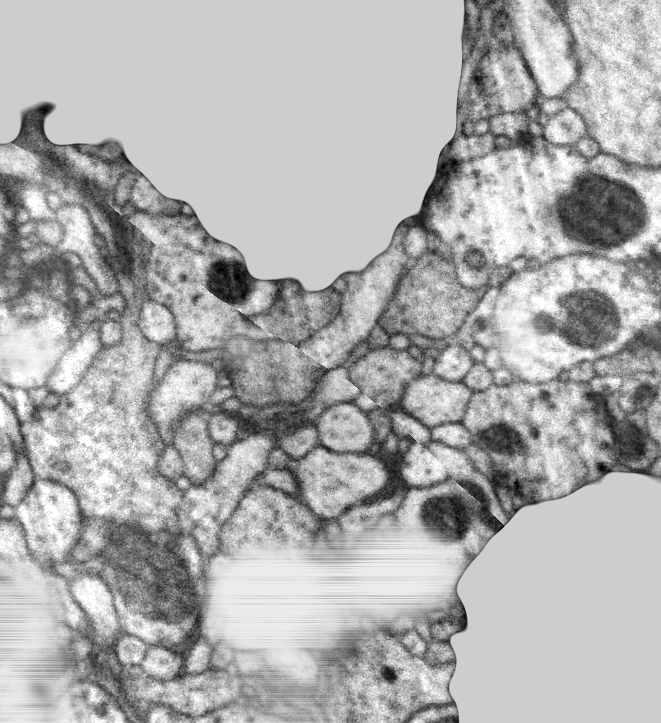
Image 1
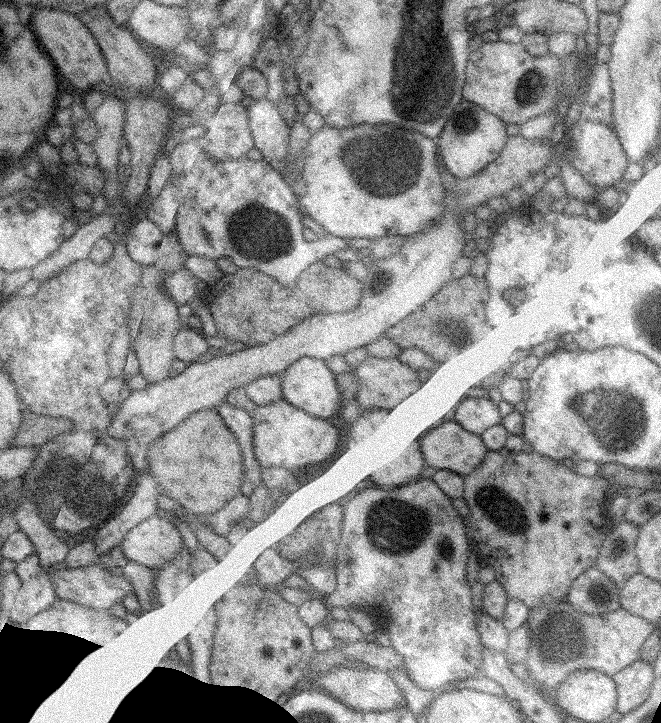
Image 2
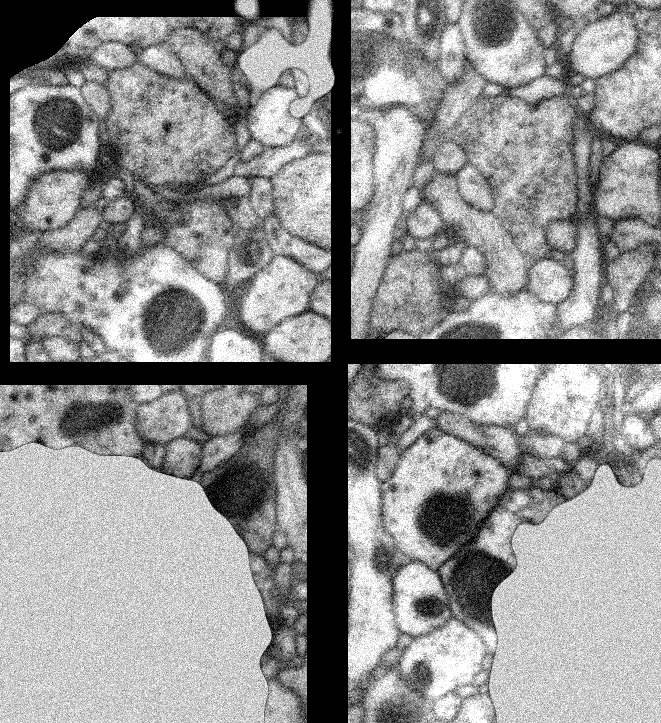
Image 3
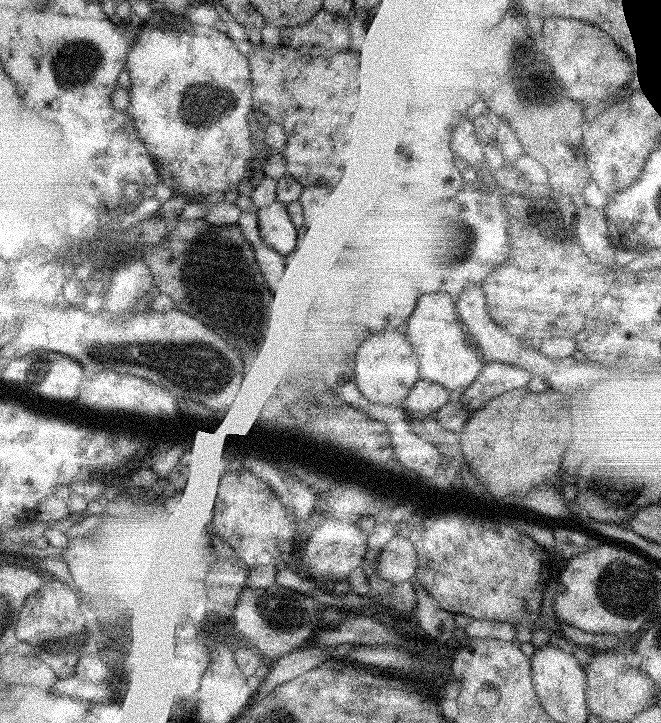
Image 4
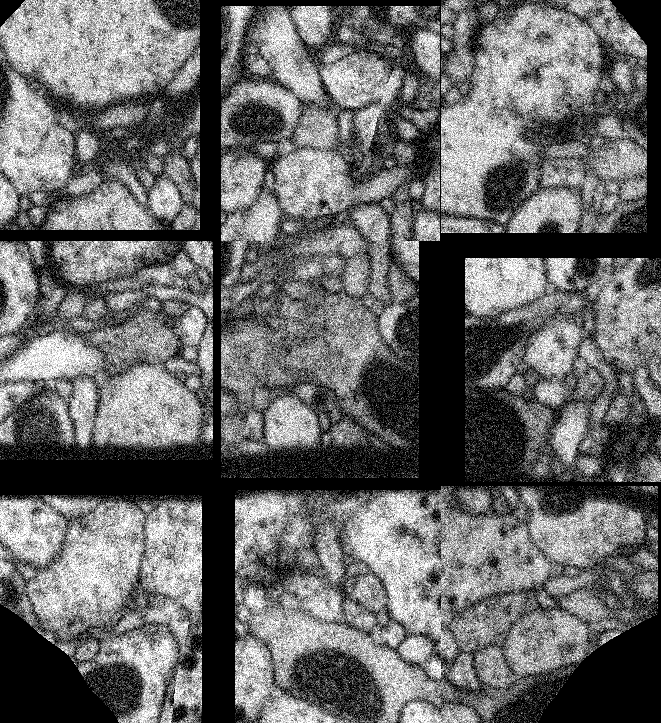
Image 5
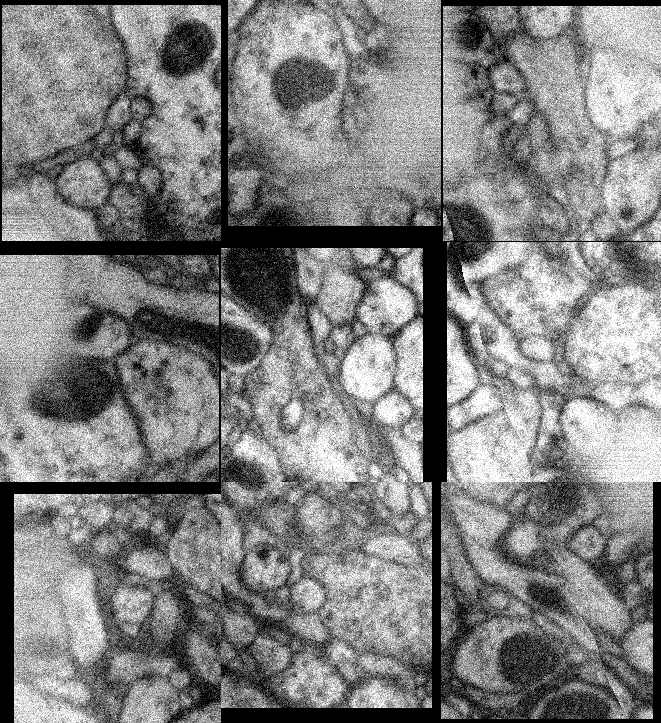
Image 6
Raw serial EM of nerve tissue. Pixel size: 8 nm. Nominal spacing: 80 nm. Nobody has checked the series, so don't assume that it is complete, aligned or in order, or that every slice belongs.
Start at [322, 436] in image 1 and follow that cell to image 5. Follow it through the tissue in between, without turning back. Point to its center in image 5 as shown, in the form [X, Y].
[291, 434]

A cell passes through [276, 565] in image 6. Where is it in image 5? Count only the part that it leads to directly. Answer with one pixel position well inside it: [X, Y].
[238, 178]

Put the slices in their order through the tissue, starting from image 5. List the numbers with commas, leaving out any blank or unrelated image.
5, 4, 6, 3, 2, 1

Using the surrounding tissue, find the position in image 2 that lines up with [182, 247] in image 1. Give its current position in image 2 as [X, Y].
[228, 188]

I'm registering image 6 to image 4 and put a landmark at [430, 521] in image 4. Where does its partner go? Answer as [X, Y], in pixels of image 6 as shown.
[347, 563]

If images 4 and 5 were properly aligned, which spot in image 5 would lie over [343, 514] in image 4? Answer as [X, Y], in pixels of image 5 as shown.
[245, 225]

